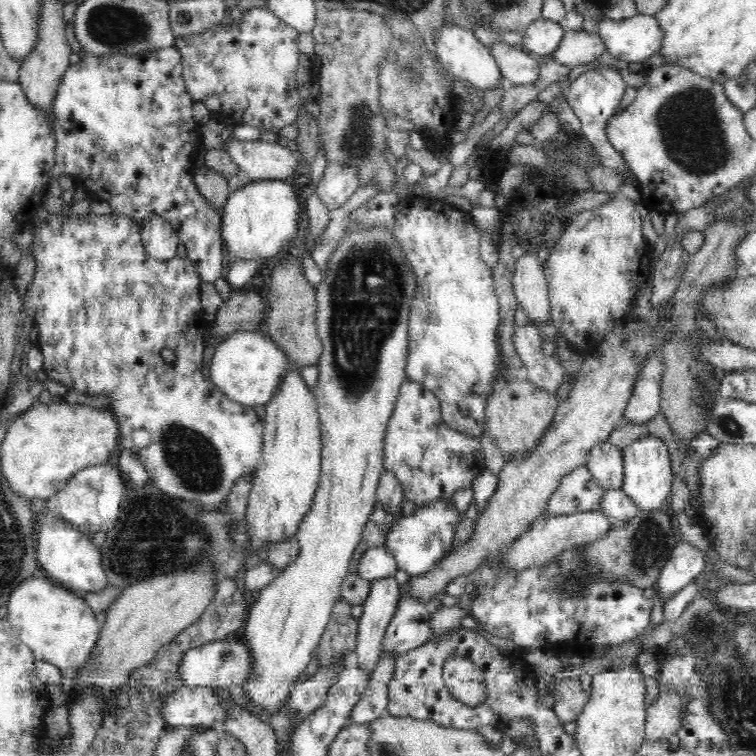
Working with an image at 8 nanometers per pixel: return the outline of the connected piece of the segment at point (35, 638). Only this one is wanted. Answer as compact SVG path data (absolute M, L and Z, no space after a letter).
M28 578L26 582L22 582L12 592L6 610L10 626L16 630L20 640L32 650L35 659L48 662L60 669L60 673L63 676L61 685L65 691L69 692L74 688L76 686L74 676L76 676L76 672L79 669L82 669L86 665L96 646L101 631L100 623L95 617L91 606L88 606L86 603L86 600L62 587L58 588L58 586L54 586L46 578Z

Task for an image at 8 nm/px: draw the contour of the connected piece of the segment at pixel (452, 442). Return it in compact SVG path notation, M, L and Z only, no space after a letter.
M407 380L400 386L385 431L383 467L398 479L404 496L417 507L472 487L474 478L484 469L480 438L452 430L443 421L438 398L418 382Z

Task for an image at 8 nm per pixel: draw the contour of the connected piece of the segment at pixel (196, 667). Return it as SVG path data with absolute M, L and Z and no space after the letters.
M234 637L231 641L221 639L187 651L179 667L182 685L226 688L231 684L243 686L253 672L253 655L250 647L236 641Z

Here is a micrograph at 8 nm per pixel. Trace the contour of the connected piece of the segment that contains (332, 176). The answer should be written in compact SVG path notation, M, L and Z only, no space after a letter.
M328 162L324 175L317 185L317 195L328 210L341 207L359 187L358 170L348 164Z

